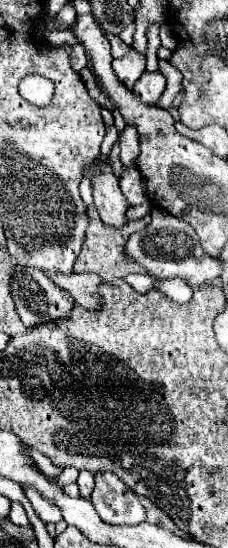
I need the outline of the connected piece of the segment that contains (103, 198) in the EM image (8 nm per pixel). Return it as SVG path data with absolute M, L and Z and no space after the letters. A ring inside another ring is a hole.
M107 162L101 170L101 174L95 178L93 184L93 198L95 198L95 206L99 210L101 222L105 226L125 226L127 224L127 200L119 188L119 180L115 178L115 174L111 172L111 164Z

